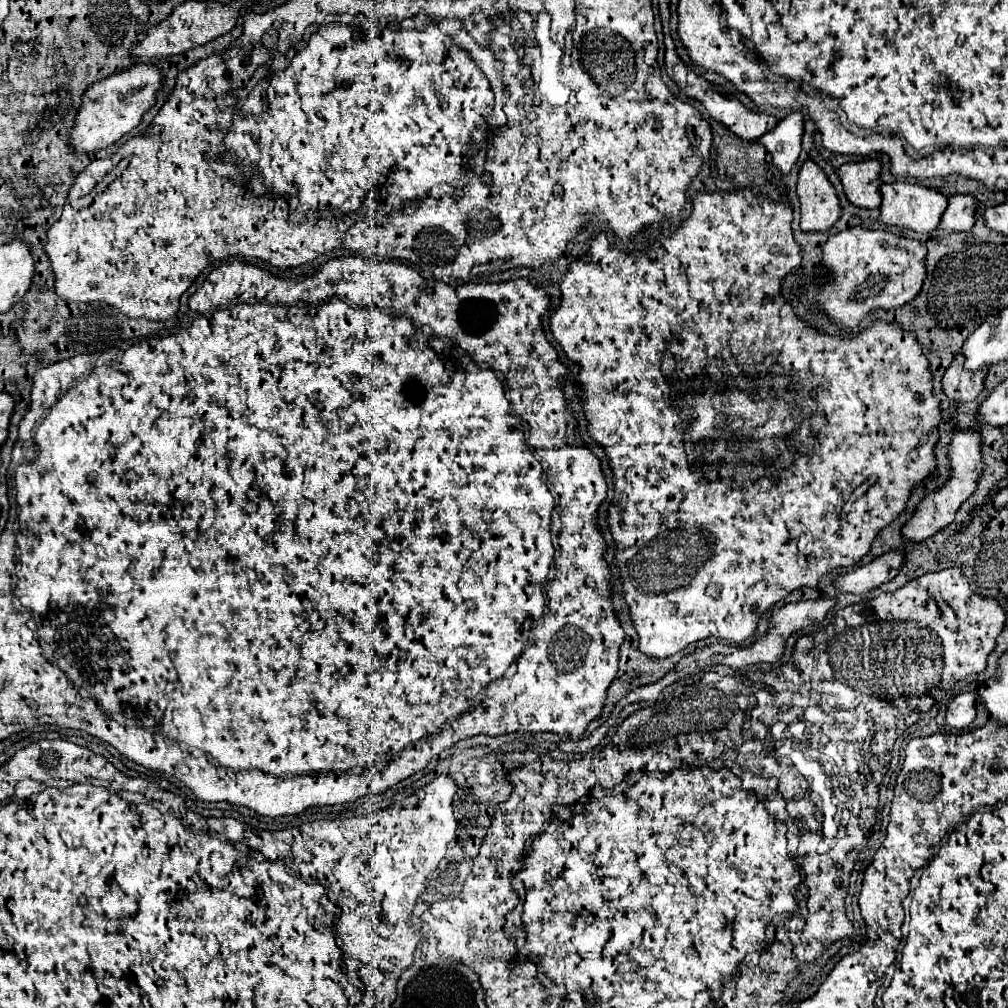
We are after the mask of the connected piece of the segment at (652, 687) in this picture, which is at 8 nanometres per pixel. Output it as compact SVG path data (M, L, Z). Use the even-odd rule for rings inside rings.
M675 670L669 672L663 680L655 682L655 684L649 684L649 686L637 688L635 692L631 692L631 694L629 694L627 698L623 698L623 700L635 700L635 702L639 702L639 700L647 700L647 702L649 702L649 700L655 700L655 698L665 690L665 686L673 682L673 674L675 674Z

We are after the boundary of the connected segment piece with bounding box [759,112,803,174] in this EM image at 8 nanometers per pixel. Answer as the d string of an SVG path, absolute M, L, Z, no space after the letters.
M793 112L787 118L783 118L771 132L763 134L759 142L771 152L773 164L783 174L789 174L801 152L801 138L803 138L803 114Z

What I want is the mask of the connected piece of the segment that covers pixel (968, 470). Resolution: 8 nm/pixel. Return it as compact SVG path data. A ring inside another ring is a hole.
M957 430L953 434L951 446L949 446L949 458L951 458L951 466L953 466L953 476L949 478L949 482L939 488L937 492L931 492L925 496L925 500L919 504L917 512L911 516L911 520L903 526L903 538L911 540L911 542L923 542L927 538L931 538L933 534L941 532L945 526L949 526L955 520L955 512L959 510L959 506L973 496L973 490L977 488L979 482L979 474L983 470L983 456L981 456L981 434L973 432L973 430Z

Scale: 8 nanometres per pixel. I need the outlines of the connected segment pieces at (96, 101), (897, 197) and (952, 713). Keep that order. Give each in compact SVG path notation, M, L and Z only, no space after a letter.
M137 64L111 78L95 82L83 94L83 106L77 114L71 134L71 146L77 152L93 152L115 144L123 134L131 132L143 118L143 114L155 104L165 76L155 64Z
M891 182L891 184L883 184L881 186L881 222L883 224L891 224L891 226L899 226L899 228L909 228L913 232L931 232L939 226L941 222L941 214L947 208L949 198L945 194L941 194L937 188L927 188L927 186L919 186L919 184L911 184L911 182Z
M959 694L947 708L947 726L953 730L963 730L975 720L975 694Z

